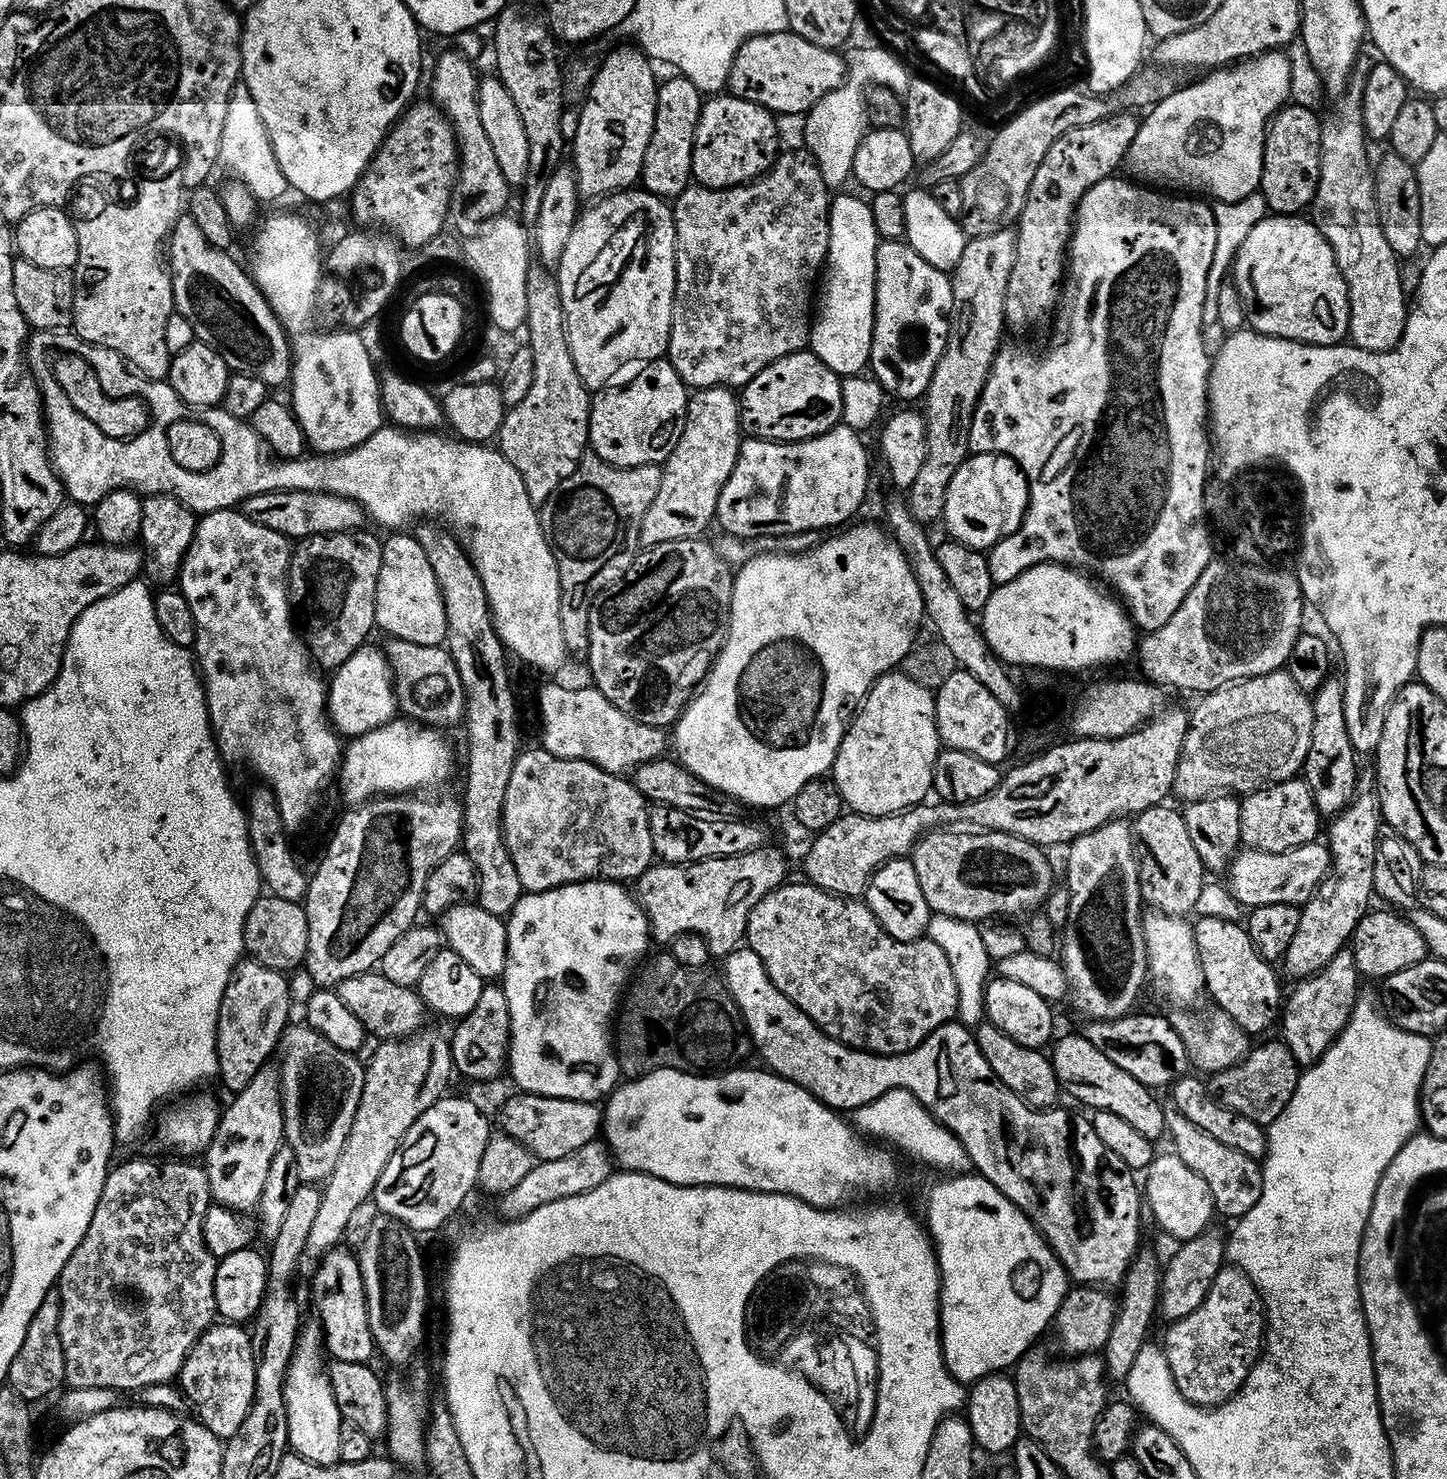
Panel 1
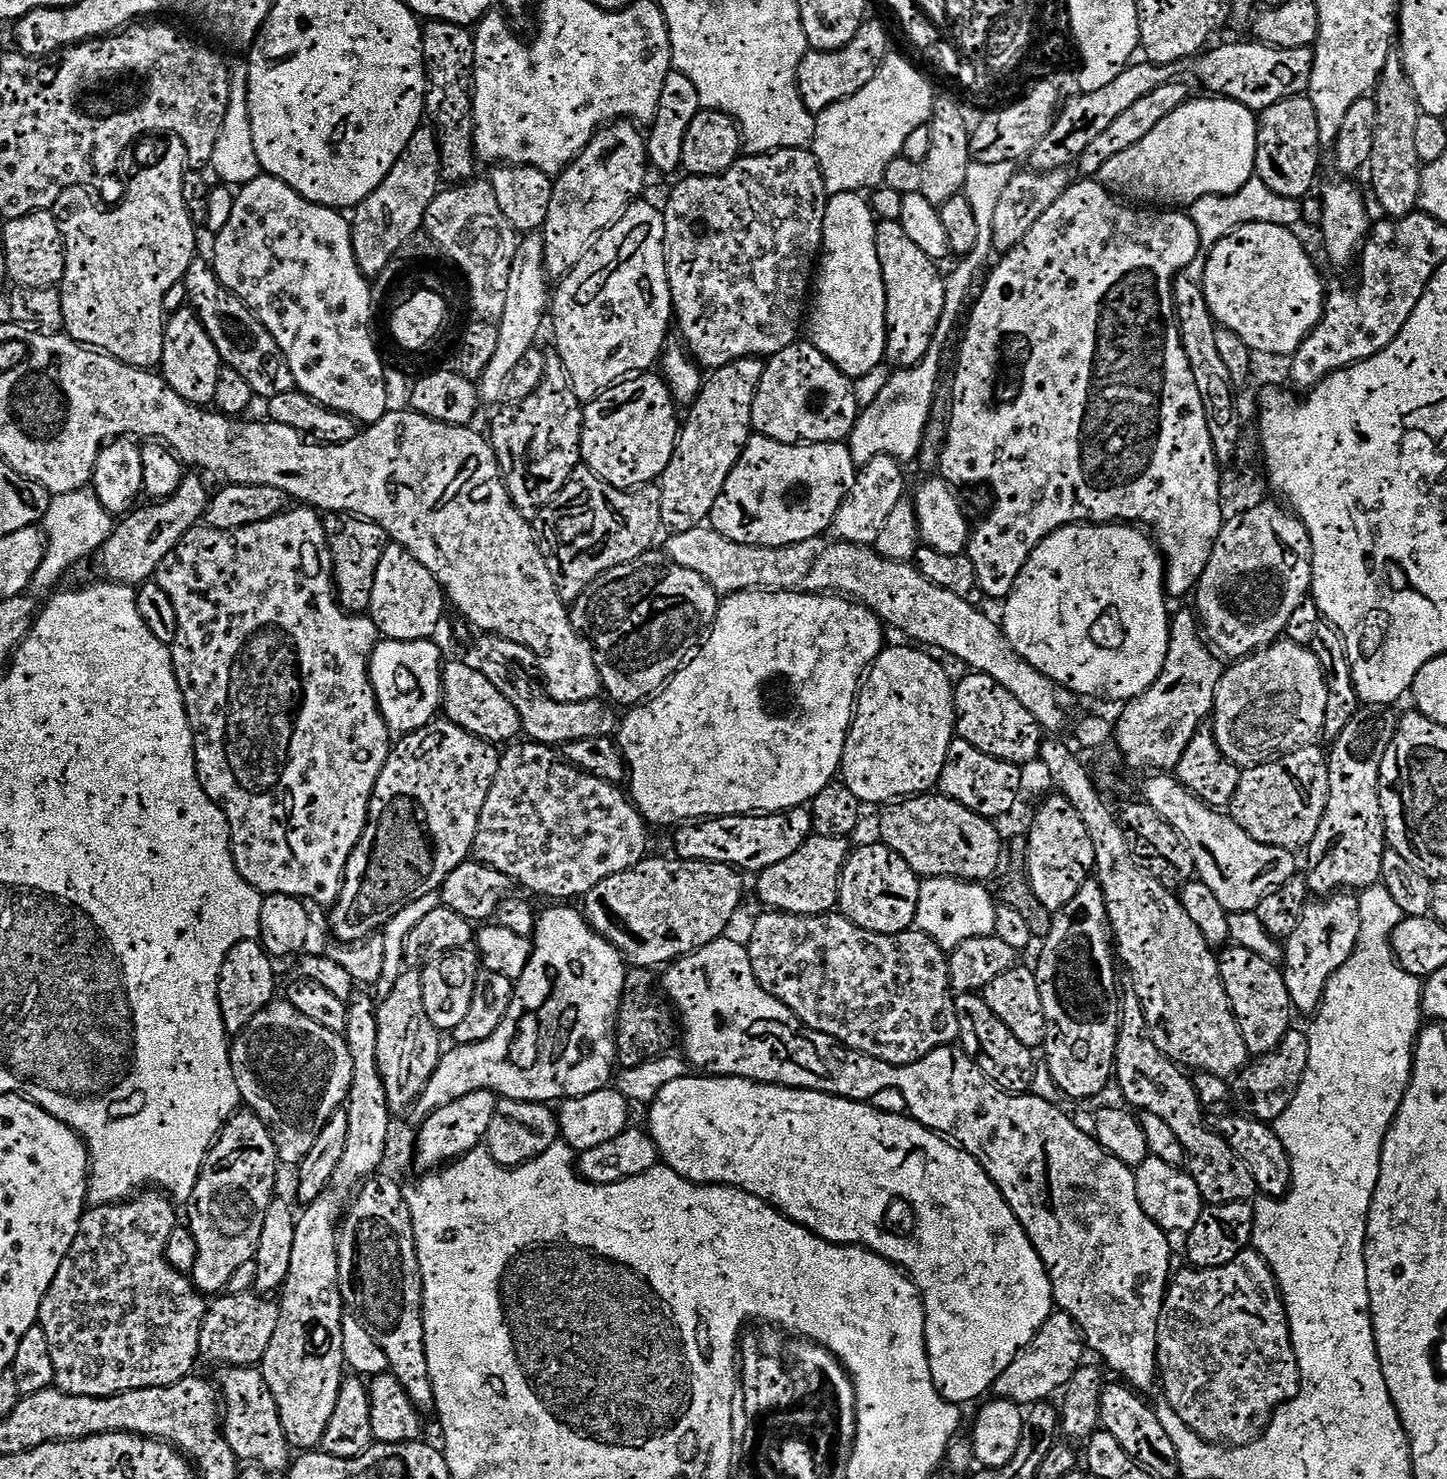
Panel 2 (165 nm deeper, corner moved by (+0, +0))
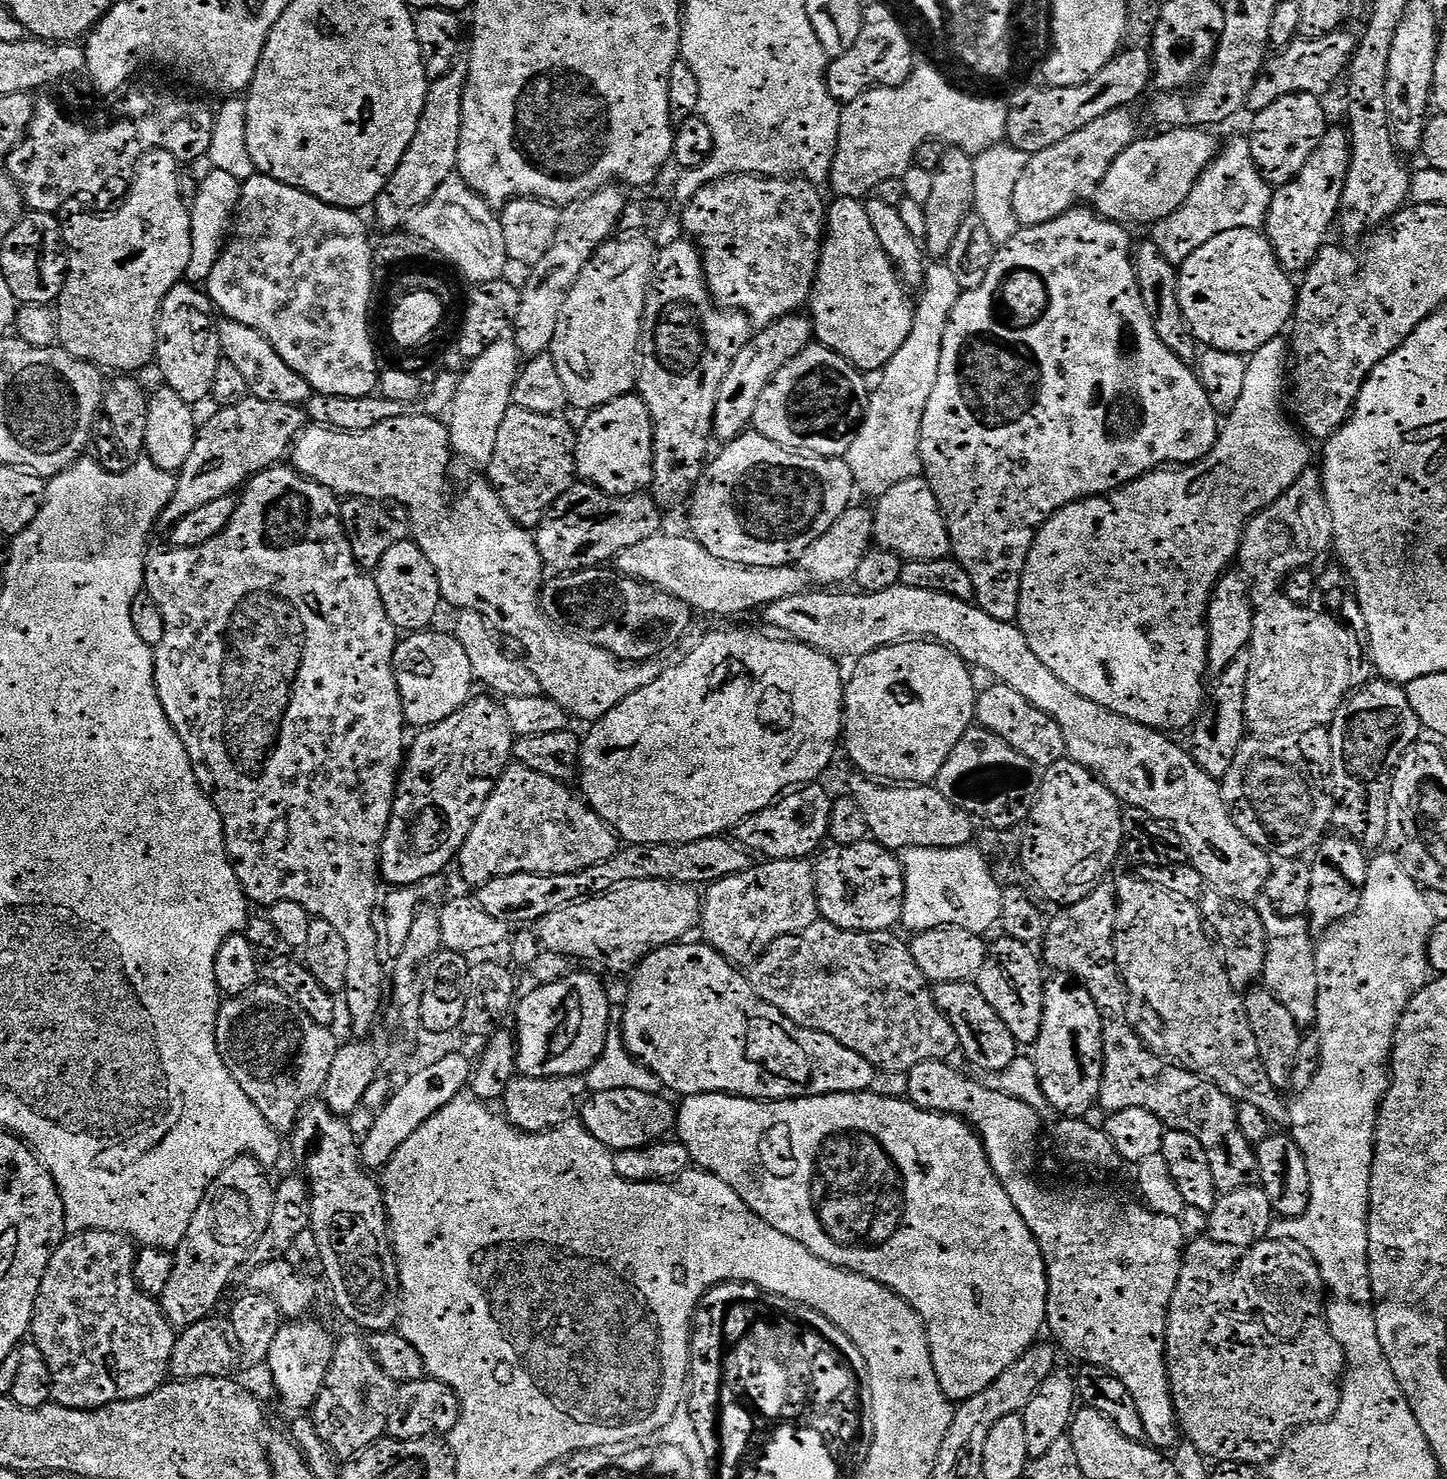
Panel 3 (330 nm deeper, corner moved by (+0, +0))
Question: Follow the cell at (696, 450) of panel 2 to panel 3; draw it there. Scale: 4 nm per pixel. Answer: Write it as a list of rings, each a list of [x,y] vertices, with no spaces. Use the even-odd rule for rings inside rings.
[[[793,314],[772,324],[763,325],[753,335],[752,340],[746,342],[746,346],[742,346],[738,358],[734,358],[734,366],[730,366],[730,374],[722,378],[722,386],[718,390],[718,402],[712,423],[717,441],[736,440],[743,432],[749,431],[758,398],[761,397],[767,384],[791,359],[802,354],[802,350],[806,350],[813,340],[811,319],[804,314]]]

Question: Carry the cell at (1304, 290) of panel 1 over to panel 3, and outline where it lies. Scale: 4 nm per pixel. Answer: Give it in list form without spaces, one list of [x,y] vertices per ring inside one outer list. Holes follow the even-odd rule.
[[[1246,228],[1218,234],[1190,254],[1178,271],[1184,317],[1204,348],[1251,354],[1291,325],[1298,288],[1263,231]]]

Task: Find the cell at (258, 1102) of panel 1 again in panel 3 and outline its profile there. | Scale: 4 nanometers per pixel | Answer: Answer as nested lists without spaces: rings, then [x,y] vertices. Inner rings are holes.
[[[240,1156],[234,1162],[230,1162],[230,1166],[226,1166],[226,1170],[222,1170],[222,1174],[218,1174],[218,1178],[212,1180],[212,1184],[204,1191],[202,1202],[198,1206],[198,1210],[194,1210],[194,1218],[190,1218],[190,1226],[186,1230],[186,1234],[182,1238],[182,1242],[174,1249],[175,1260],[173,1262],[173,1274],[170,1276],[170,1282],[167,1283],[165,1292],[162,1295],[162,1307],[165,1314],[168,1315],[168,1321],[172,1323],[172,1327],[177,1330],[183,1330],[197,1324],[203,1320],[209,1319],[213,1315],[212,1312],[220,1304],[220,1299],[224,1296],[224,1291],[228,1288],[228,1283],[236,1276],[236,1271],[243,1266],[244,1263],[249,1263],[252,1251],[256,1249],[256,1243],[262,1238],[262,1234],[266,1234],[266,1226],[270,1226],[270,1214],[274,1210],[274,1194],[276,1189],[273,1181],[268,1181],[265,1165],[260,1164],[253,1156]]]

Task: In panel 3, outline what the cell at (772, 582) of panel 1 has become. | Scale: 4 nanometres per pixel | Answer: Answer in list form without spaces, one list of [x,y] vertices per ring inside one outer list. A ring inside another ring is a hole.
[[[720,628],[717,632],[702,637],[685,654],[681,664],[676,664],[673,668],[665,667],[660,676],[650,682],[650,686],[642,686],[642,690],[627,696],[621,704],[614,706],[614,710],[610,710],[610,714],[589,727],[592,729],[589,730],[588,737],[585,735],[582,740],[578,788],[593,810],[616,829],[625,845],[685,844],[711,836],[723,836],[746,818],[769,808],[789,790],[819,781],[820,775],[831,766],[832,755],[836,752],[836,744],[838,748],[841,743],[844,730],[845,673],[840,673],[840,668],[836,665],[839,663],[827,652],[802,644],[799,640],[764,632],[759,632],[756,628]]]

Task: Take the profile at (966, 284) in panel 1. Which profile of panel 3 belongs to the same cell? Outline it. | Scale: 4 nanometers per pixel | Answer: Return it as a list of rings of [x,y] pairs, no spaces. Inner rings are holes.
[[[1123,108],[1114,110],[1090,122],[1090,126],[1082,126],[1078,134],[1062,138],[1058,146],[1031,153],[1029,164],[1014,189],[1014,214],[1021,225],[1045,224],[1095,197],[1102,178],[1106,178],[1106,170],[1110,170],[1118,154],[1126,151],[1137,139],[1136,120],[1130,113]]]

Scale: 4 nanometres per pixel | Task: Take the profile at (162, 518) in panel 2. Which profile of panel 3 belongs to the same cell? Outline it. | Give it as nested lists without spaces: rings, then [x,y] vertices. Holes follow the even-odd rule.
[[[253,395],[234,406],[216,410],[205,424],[203,421],[199,425],[194,451],[176,476],[176,493],[160,515],[159,523],[173,526],[206,503],[243,489],[262,470],[277,467],[283,461],[280,459],[291,453],[292,443],[304,427],[306,412],[301,405],[266,402]]]

